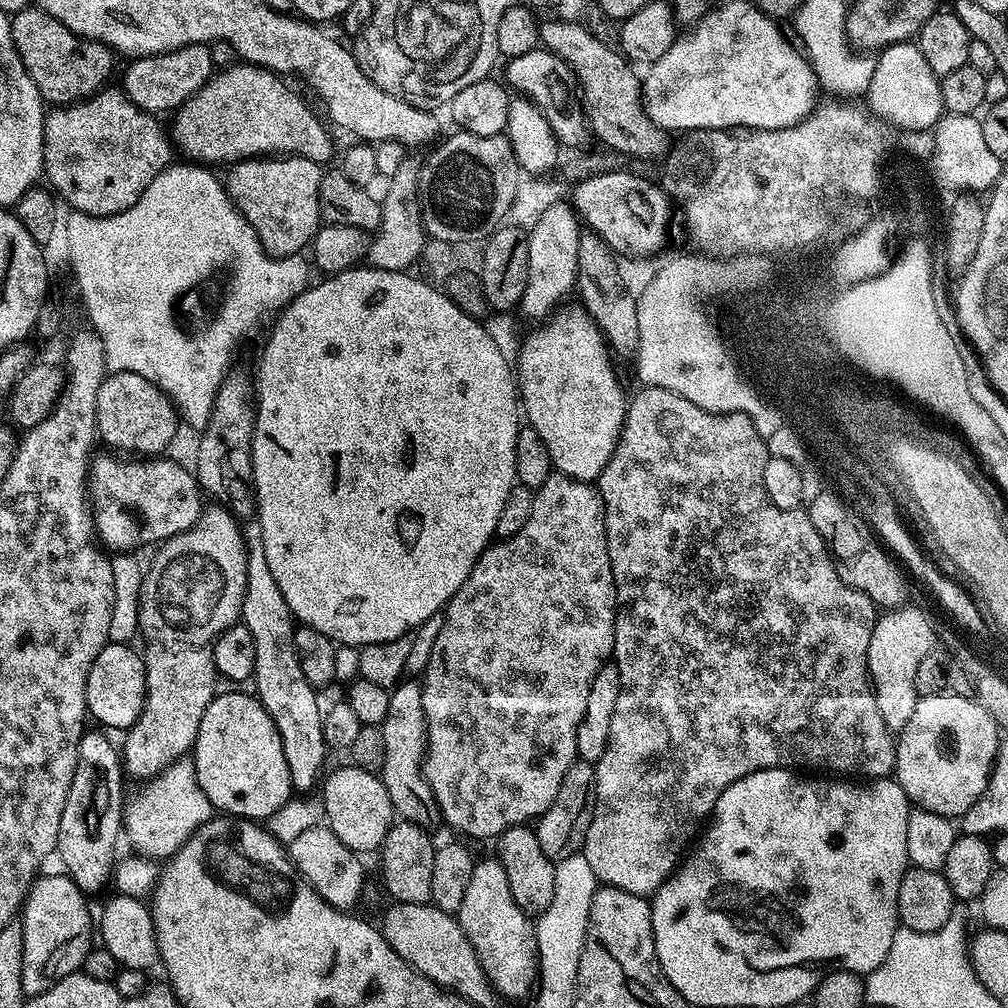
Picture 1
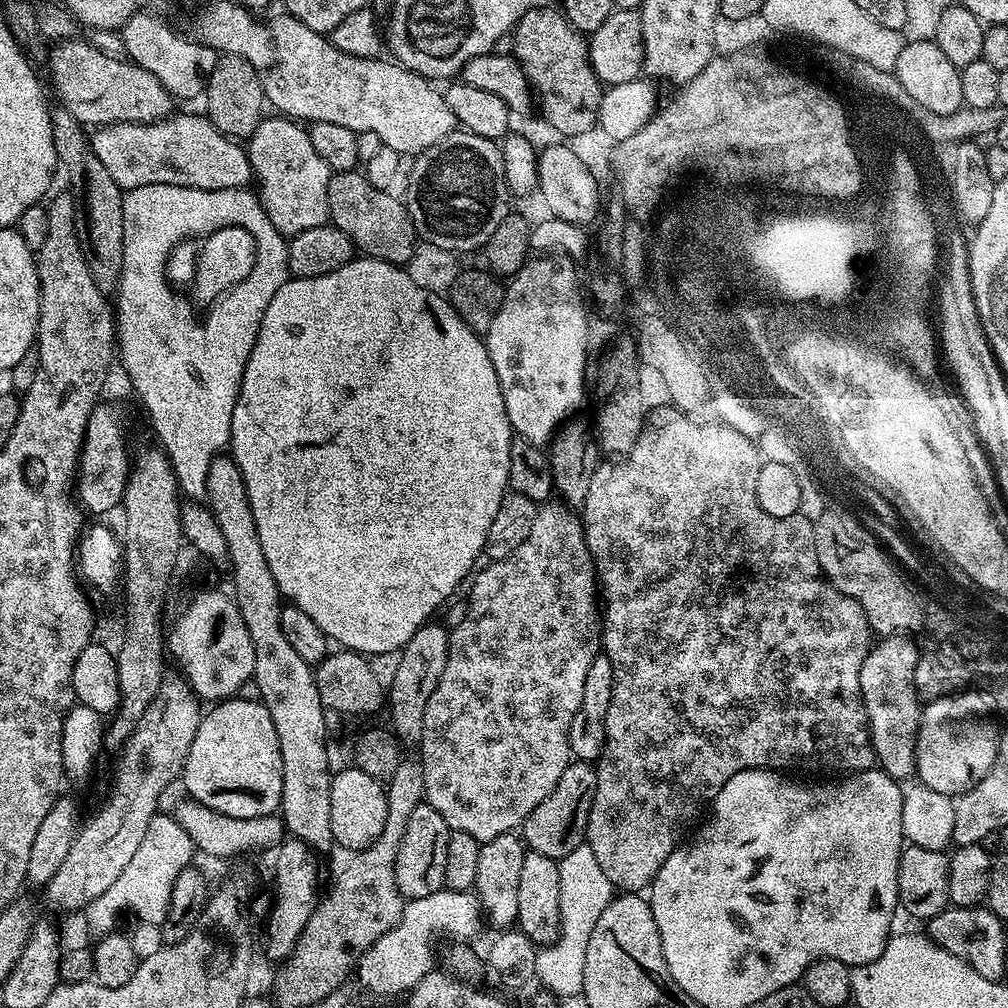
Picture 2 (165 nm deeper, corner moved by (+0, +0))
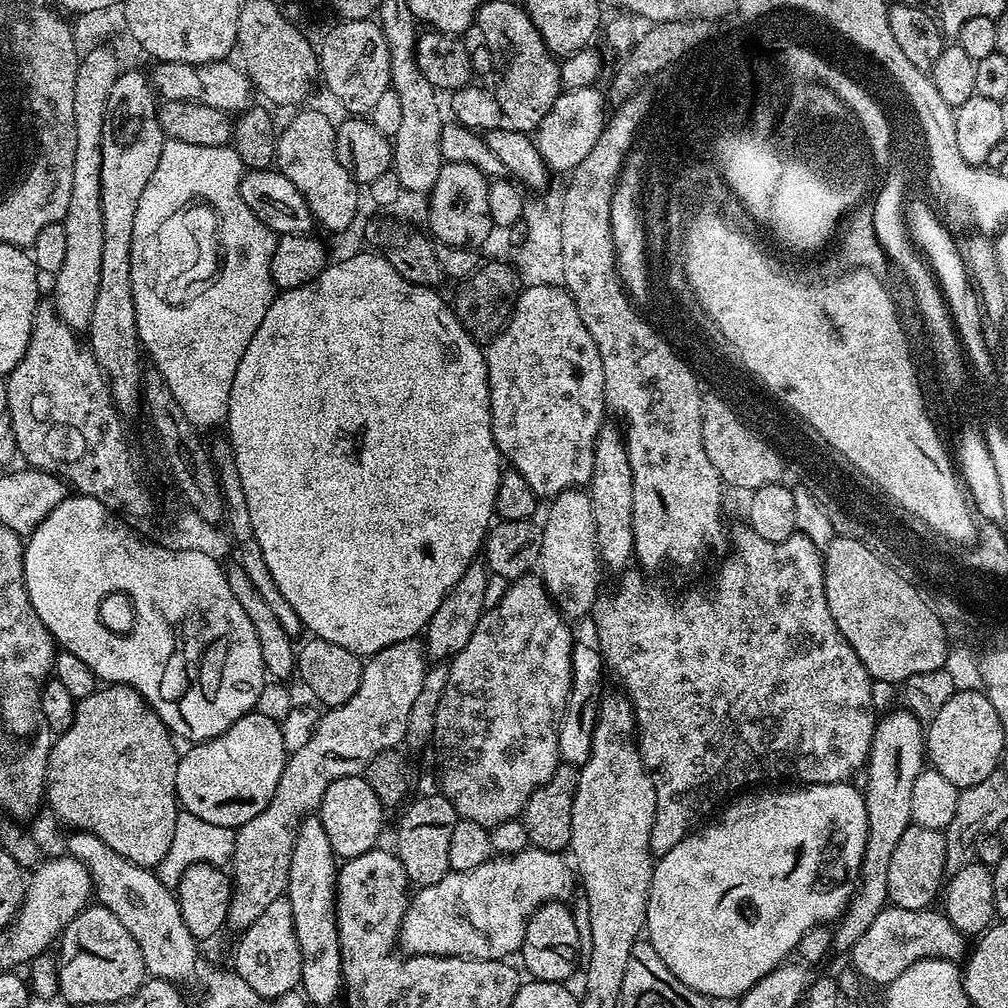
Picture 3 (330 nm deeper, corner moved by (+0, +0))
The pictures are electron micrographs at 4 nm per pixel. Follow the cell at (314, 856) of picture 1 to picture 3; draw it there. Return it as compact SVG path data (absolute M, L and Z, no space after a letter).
M281 898L270 902L258 918L254 918L245 932L239 933L236 944L236 965L234 971L237 976L258 994L267 1000L276 1000L285 996L287 992L294 992L300 988L300 971L302 962L298 954L298 938L294 934L294 914L290 914L290 902Z

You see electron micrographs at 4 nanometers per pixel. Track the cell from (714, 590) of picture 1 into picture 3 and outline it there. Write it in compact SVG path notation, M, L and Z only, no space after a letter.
M741 526L733 536L731 533L730 544L736 549L721 566L716 585L709 592L688 592L681 600L675 600L660 588L648 588L647 582L639 576L639 571L628 570L619 577L620 585L609 596L601 595L597 599L590 613L590 620L596 623L594 640L607 671L620 679L621 686L625 688L621 689L632 704L636 719L636 745L640 747L640 757L644 760L644 767L651 772L656 787L656 813L650 834L650 846L656 858L674 850L674 846L678 846L678 842L682 842L682 838L686 838L705 819L703 816L727 792L739 793L749 786L759 785L756 784L759 780L784 780L780 782L799 782L801 785L851 781L852 775L867 765L874 738L878 719L877 705L872 703L874 681L868 675L866 666L862 666L858 654L854 654L850 642L846 642L842 630L838 630L834 614L830 614L824 593L824 558L821 549L816 548L814 542L810 542L810 538L800 532L786 538L786 542L766 542L766 538L758 538L758 534L754 534L754 530L747 526Z

